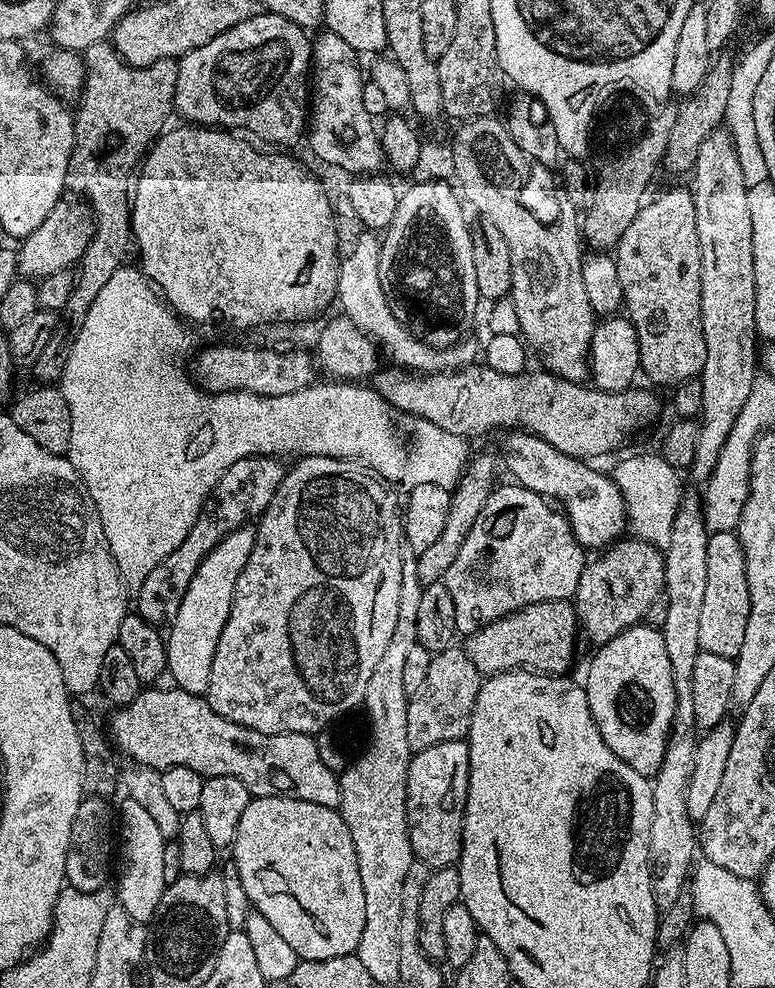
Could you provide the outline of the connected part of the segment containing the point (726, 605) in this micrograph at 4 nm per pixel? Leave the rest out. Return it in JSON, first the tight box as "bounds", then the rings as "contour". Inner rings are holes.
{"bounds":[698,531,750,660],"contour":[[[735,531],[713,532],[706,546],[706,595],[702,602],[702,615],[698,625],[700,651],[722,654],[722,658],[735,660],[746,642],[746,622],[750,622],[750,586],[746,582],[746,558],[742,542]]]}

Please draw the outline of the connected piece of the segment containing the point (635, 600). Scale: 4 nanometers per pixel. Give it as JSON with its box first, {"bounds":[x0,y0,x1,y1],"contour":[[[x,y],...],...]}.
{"bounds":[574,538,664,646],"contour":[[[622,538],[597,556],[600,557],[584,569],[574,607],[583,631],[585,628],[593,645],[599,646],[610,642],[619,632],[641,623],[650,604],[663,593],[664,553],[644,540]]]}

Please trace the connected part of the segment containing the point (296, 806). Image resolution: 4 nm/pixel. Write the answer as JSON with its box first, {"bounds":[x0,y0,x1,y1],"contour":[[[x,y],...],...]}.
{"bounds":[231,796,366,961],"contour":[[[258,796],[253,798],[252,801],[246,806],[246,810],[242,814],[242,822],[238,822],[238,834],[236,840],[233,842],[231,855],[234,854],[234,863],[238,870],[238,878],[242,878],[242,886],[246,886],[246,894],[248,895],[249,905],[255,911],[262,914],[262,918],[266,918],[266,922],[270,922],[270,926],[274,926],[274,930],[278,930],[278,934],[282,934],[283,940],[290,946],[290,950],[294,950],[297,957],[301,961],[306,960],[329,960],[330,958],[338,958],[339,956],[351,956],[355,953],[358,946],[358,938],[362,938],[362,926],[366,926],[366,894],[362,894],[362,874],[358,874],[358,854],[354,850],[354,838],[350,838],[350,830],[346,826],[346,822],[341,818],[339,811],[330,806],[322,806],[318,802],[302,802],[298,798],[290,798],[289,796]]]}

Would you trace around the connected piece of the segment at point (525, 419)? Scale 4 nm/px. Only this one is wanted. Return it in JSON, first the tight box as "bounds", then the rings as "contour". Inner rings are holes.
{"bounds":[374,362,660,458],"contour":[[[473,362],[463,368],[431,372],[428,375],[417,374],[399,366],[390,368],[386,372],[377,371],[374,377],[376,393],[389,406],[409,412],[412,418],[434,422],[434,426],[461,438],[484,436],[491,428],[496,428],[499,424],[519,425],[521,429],[550,442],[550,446],[554,446],[562,454],[577,458],[592,458],[588,456],[604,456],[607,452],[614,451],[619,444],[626,443],[635,432],[650,427],[660,416],[660,400],[651,392],[653,391],[651,387],[648,389],[631,386],[624,392],[603,392],[595,386],[585,386],[574,380],[564,380],[547,370],[532,373],[529,371],[519,376],[498,374],[498,370],[489,368],[483,362]]]}

